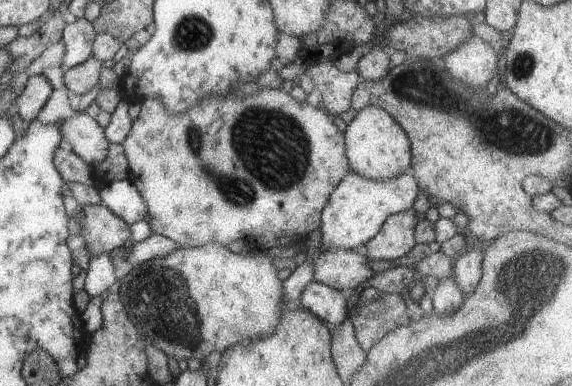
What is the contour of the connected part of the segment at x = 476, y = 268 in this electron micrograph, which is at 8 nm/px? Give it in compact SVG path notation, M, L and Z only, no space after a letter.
M470 247L453 263L453 276L465 296L472 294L481 279L485 249Z

